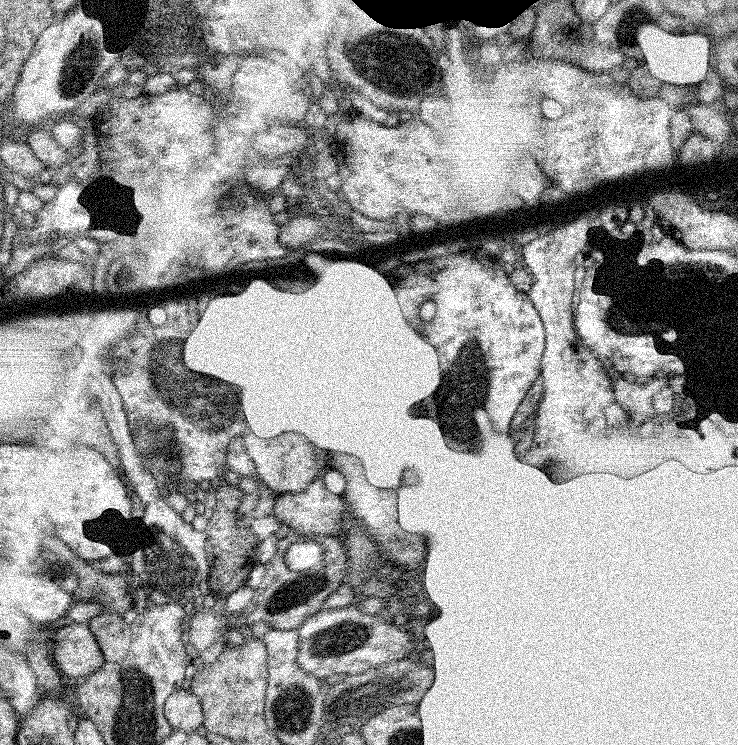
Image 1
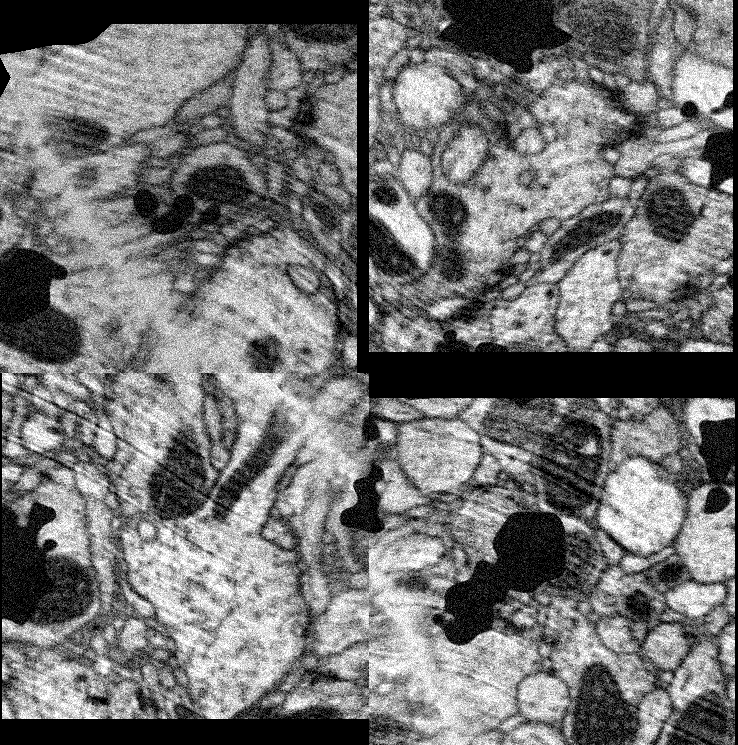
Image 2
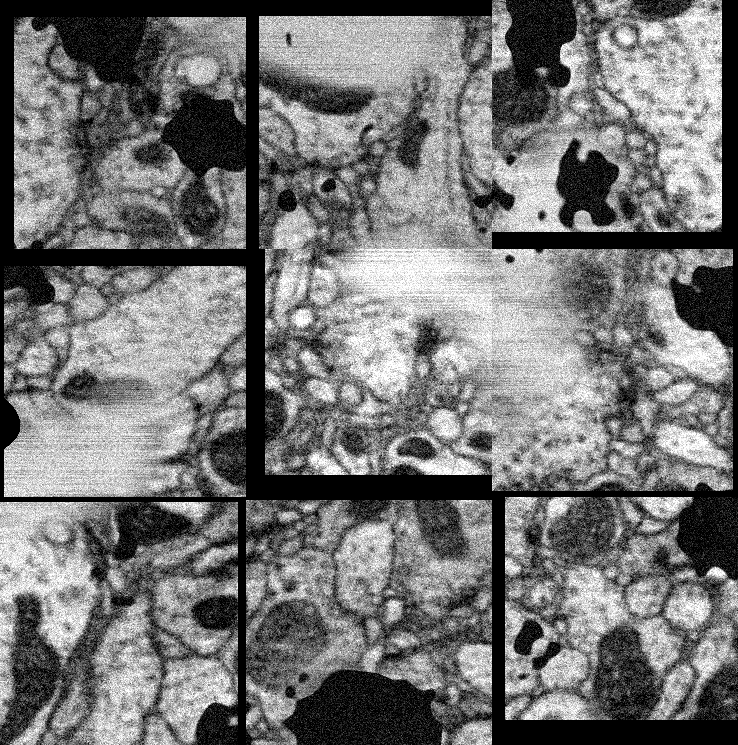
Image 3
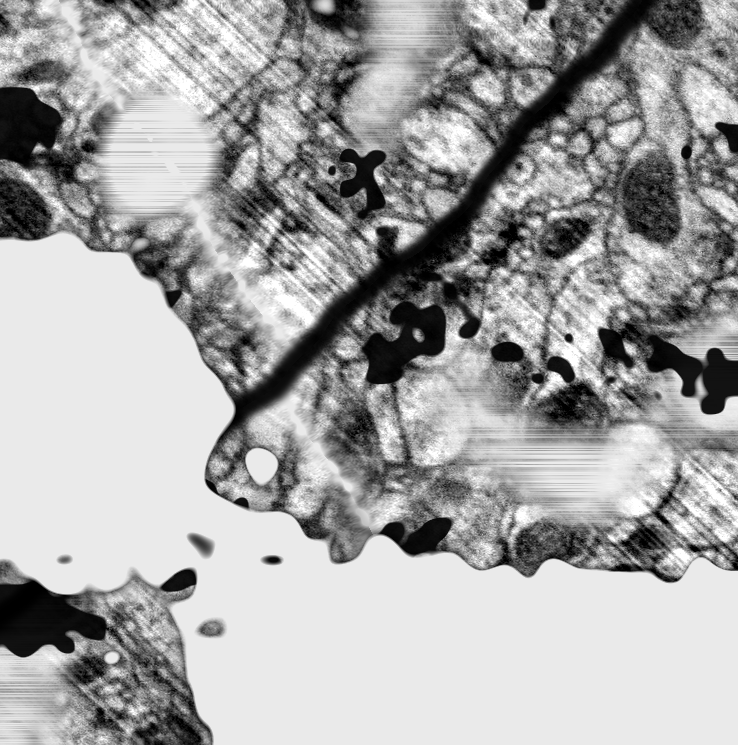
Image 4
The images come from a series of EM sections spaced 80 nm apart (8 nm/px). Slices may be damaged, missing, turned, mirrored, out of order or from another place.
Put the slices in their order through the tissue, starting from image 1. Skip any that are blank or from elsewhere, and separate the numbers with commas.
1, 3, 2, 4

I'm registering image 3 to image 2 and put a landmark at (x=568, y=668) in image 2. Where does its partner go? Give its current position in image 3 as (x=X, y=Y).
(x=590, y=639)

